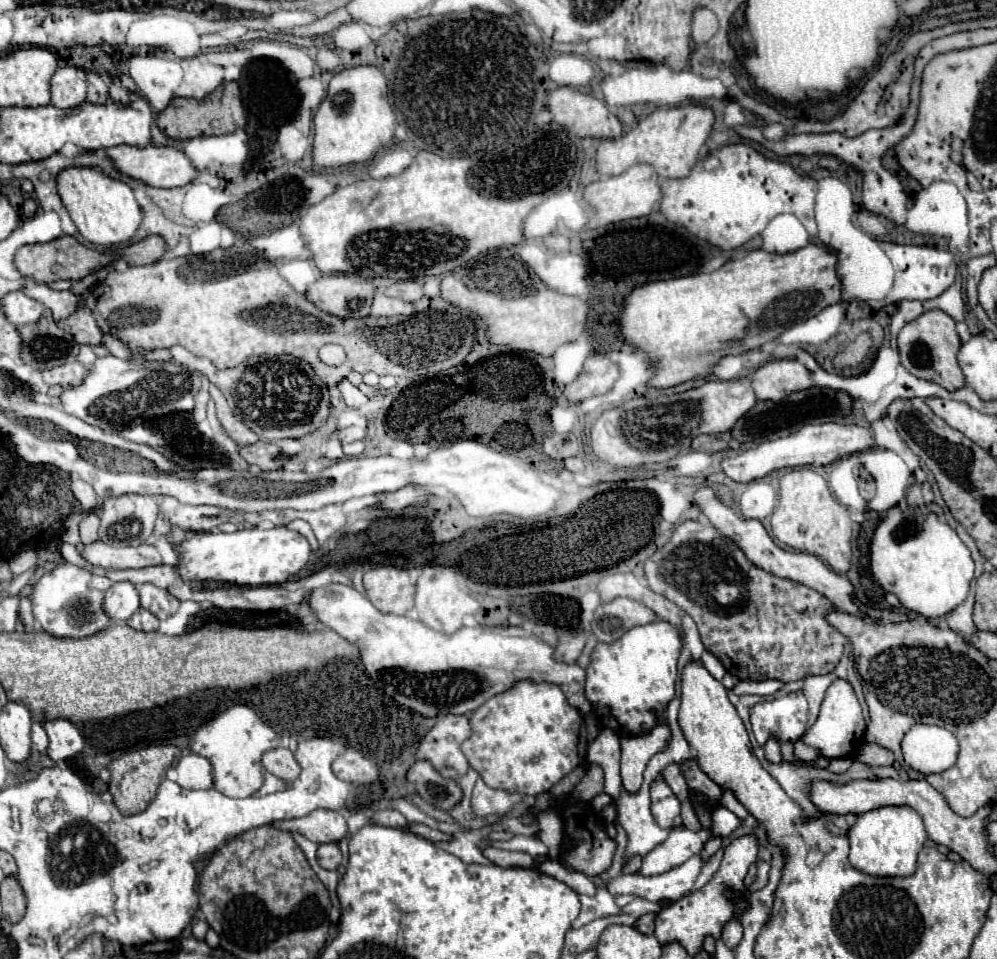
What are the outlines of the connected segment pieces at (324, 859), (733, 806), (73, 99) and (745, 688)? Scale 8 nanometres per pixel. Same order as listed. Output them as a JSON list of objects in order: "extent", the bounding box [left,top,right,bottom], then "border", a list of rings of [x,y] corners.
[{"extent":[317,843,341,869],"border":[[[323,843],[317,851],[317,861],[323,869],[337,869],[341,865],[341,849],[337,843]]]},{"extent":[721,791,747,821],"border":[[[725,791],[725,793],[723,793],[723,797],[721,797],[721,805],[727,807],[729,811],[735,811],[735,815],[737,815],[741,821],[747,819],[747,811],[745,811],[745,807],[735,799],[735,795],[733,795],[731,791]]]},{"extent":[51,67,87,109],"border":[[[61,67],[51,79],[51,103],[59,109],[77,107],[85,101],[87,83],[77,67]]]},{"extent":[733,679,785,695],"border":[[[773,679],[773,681],[739,681],[733,691],[737,695],[743,695],[743,693],[753,693],[753,695],[773,695],[777,693],[779,689],[783,689],[785,683],[779,681],[779,679]]]}]

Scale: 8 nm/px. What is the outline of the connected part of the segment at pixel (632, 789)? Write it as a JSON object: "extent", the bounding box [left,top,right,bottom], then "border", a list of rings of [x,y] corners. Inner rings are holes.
{"extent":[621,721,671,793],"border":[[[657,721],[655,727],[639,737],[623,737],[621,739],[621,781],[627,793],[637,793],[643,783],[643,771],[649,759],[661,751],[665,751],[671,739],[671,729],[665,721]]]}

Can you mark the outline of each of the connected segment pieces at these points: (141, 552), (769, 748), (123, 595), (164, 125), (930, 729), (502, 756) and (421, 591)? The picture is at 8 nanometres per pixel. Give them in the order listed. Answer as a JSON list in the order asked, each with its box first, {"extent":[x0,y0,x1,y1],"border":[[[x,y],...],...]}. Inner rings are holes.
[{"extent":[79,541,161,569],"border":[[[95,541],[89,545],[81,545],[79,555],[87,563],[103,569],[137,569],[161,563],[159,551],[153,545],[145,543],[137,547],[115,547],[103,541]]]},{"extent":[765,737,781,763],"border":[[[769,737],[767,743],[765,743],[765,755],[769,755],[767,759],[773,761],[773,763],[779,763],[779,757],[781,757],[781,751],[779,751],[779,741],[775,737]]]},{"extent":[103,581,139,621],"border":[[[131,581],[113,583],[105,591],[103,609],[111,619],[127,621],[139,609],[139,591],[137,591],[137,587]]]},{"extent":[157,83,245,139],"border":[[[225,83],[217,87],[205,99],[193,97],[175,97],[171,103],[159,113],[157,117],[159,129],[171,139],[193,139],[193,137],[207,137],[207,135],[227,135],[235,129],[245,125],[245,109],[239,99],[237,83]],[[235,93],[237,93],[237,109],[235,109]]]},{"extent":[903,723,959,775],"border":[[[919,723],[903,739],[905,763],[923,775],[951,769],[957,763],[957,755],[959,741],[945,727]]]},{"extent":[461,679,587,797],"border":[[[523,679],[523,683],[515,683],[511,691],[503,691],[503,695],[495,695],[495,699],[475,709],[471,713],[469,725],[471,737],[463,741],[461,751],[467,757],[469,765],[493,789],[537,797],[541,793],[547,793],[563,775],[573,771],[587,757],[587,733],[583,717],[575,707],[567,705],[563,691],[553,683],[531,683],[531,679]]]},{"extent":[415,565,479,633],"border":[[[425,565],[419,579],[417,579],[417,593],[415,593],[415,609],[419,615],[419,621],[427,627],[441,631],[441,633],[453,633],[463,627],[465,615],[471,615],[479,609],[479,601],[465,593],[459,587],[457,581],[457,569],[449,565]]]}]

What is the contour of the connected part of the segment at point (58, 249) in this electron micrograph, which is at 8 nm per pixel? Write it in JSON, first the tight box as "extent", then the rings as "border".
{"extent":[15,235,109,283],"border":[[[63,235],[55,241],[49,243],[37,243],[37,245],[23,245],[17,255],[15,255],[15,265],[19,269],[21,275],[29,275],[39,283],[51,283],[57,279],[83,279],[85,275],[89,275],[95,269],[101,269],[109,263],[109,255],[101,253],[97,249],[89,249],[85,245],[81,245],[75,237],[71,235]]]}

